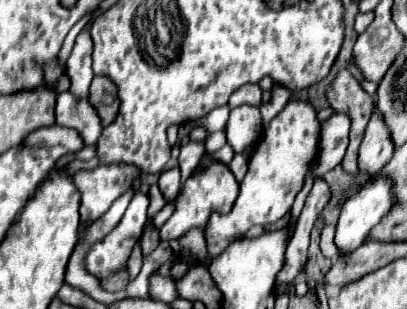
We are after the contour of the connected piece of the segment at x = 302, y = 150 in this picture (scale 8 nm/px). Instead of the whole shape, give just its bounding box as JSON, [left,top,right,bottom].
[206,100,320,260]

